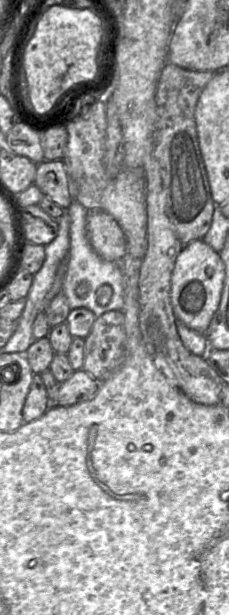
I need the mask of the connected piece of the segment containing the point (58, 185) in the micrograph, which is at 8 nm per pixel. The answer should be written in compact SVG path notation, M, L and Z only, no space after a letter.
M44 160L37 164L34 185L63 210L67 210L72 203L68 174L62 160Z

